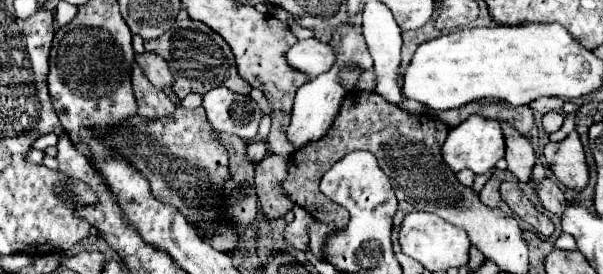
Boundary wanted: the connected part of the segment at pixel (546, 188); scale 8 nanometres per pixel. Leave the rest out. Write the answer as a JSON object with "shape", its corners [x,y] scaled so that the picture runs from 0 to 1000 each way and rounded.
{"shape":[[[905,650],[896,679],[886,679],[886,693],[892,701],[892,723],[899,737],[899,752],[919,781],[935,781],[935,759],[945,752],[945,737],[935,723],[935,701],[912,657]]]}

